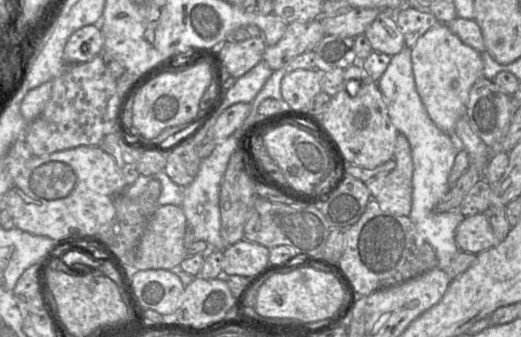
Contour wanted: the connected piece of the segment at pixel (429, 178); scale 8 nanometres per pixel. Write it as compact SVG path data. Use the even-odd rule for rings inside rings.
M409 47L403 48L399 53L391 56L389 65L377 80L377 85L387 105L392 123L399 133L407 138L411 148L413 162L412 206L408 216L418 232L435 250L438 259L437 268L445 271L451 259L460 252L455 241L455 231L465 216L458 210L437 213L434 208L451 188L448 178L460 148L458 143L455 143L450 135L429 117L416 89Z

